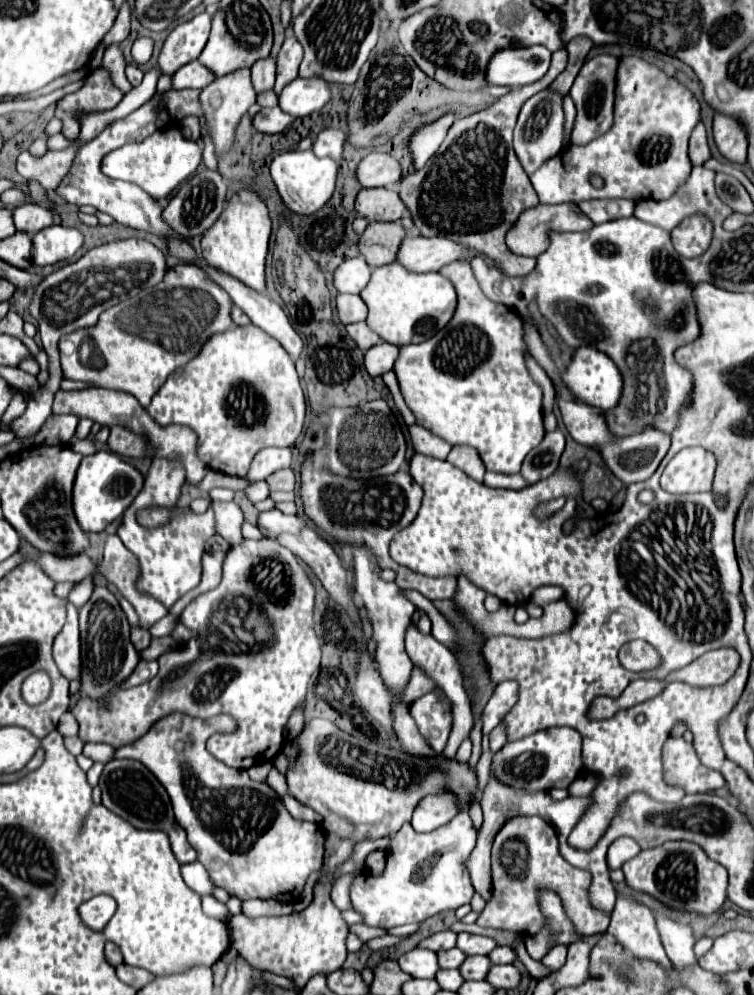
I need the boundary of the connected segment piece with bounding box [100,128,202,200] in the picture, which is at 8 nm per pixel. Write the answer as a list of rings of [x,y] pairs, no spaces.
[[[160,128],[148,136],[142,144],[128,144],[116,148],[104,156],[100,170],[110,178],[130,180],[148,192],[154,200],[166,198],[174,188],[188,180],[202,162],[202,150],[196,142],[186,140],[178,128]]]

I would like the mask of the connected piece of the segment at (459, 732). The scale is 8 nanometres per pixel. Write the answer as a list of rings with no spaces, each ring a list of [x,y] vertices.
[[[410,624],[408,632],[406,632],[406,652],[408,652],[408,656],[414,660],[414,666],[418,666],[422,672],[426,672],[428,678],[432,678],[432,680],[446,692],[446,696],[448,696],[448,698],[452,700],[452,704],[454,704],[454,708],[452,708],[454,726],[452,726],[448,744],[446,744],[446,748],[444,748],[444,752],[442,752],[442,754],[446,754],[448,758],[454,758],[458,746],[462,744],[462,740],[468,738],[470,728],[472,728],[470,702],[468,702],[468,696],[466,696],[466,692],[464,692],[464,686],[462,686],[462,676],[460,676],[456,658],[454,658],[454,654],[452,654],[444,644],[440,644],[434,636],[424,636],[424,634],[420,634],[418,628],[416,628],[416,624]]]

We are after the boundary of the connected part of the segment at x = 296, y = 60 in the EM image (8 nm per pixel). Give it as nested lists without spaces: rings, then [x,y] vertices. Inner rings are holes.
[[[292,34],[286,36],[282,50],[278,54],[278,70],[276,70],[276,86],[274,86],[276,94],[280,94],[282,88],[298,76],[298,66],[302,62],[302,54],[304,52],[302,52],[300,42]]]

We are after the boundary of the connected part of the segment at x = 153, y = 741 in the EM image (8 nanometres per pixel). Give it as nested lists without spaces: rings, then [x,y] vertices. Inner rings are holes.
[[[172,714],[158,720],[140,740],[130,746],[122,746],[114,752],[114,758],[134,758],[142,762],[166,788],[174,816],[178,824],[186,830],[188,842],[198,852],[198,862],[212,876],[212,884],[224,888],[230,896],[240,900],[250,898],[272,898],[272,900],[288,900],[296,892],[296,900],[300,898],[308,876],[322,868],[324,856],[324,832],[320,824],[296,820],[288,814],[278,794],[264,782],[254,782],[248,778],[246,770],[228,768],[226,764],[214,760],[214,756],[206,750],[206,740],[212,736],[212,728],[204,724],[200,718]]]

